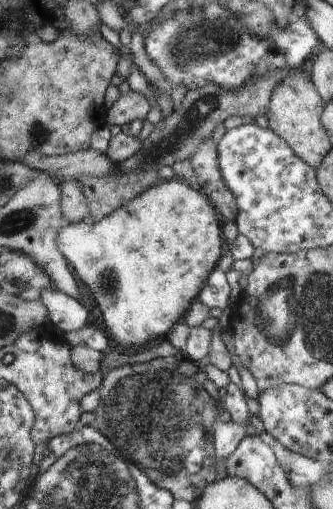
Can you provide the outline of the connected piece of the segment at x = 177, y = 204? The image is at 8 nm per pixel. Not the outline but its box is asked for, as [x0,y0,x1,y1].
[56,178,226,351]

